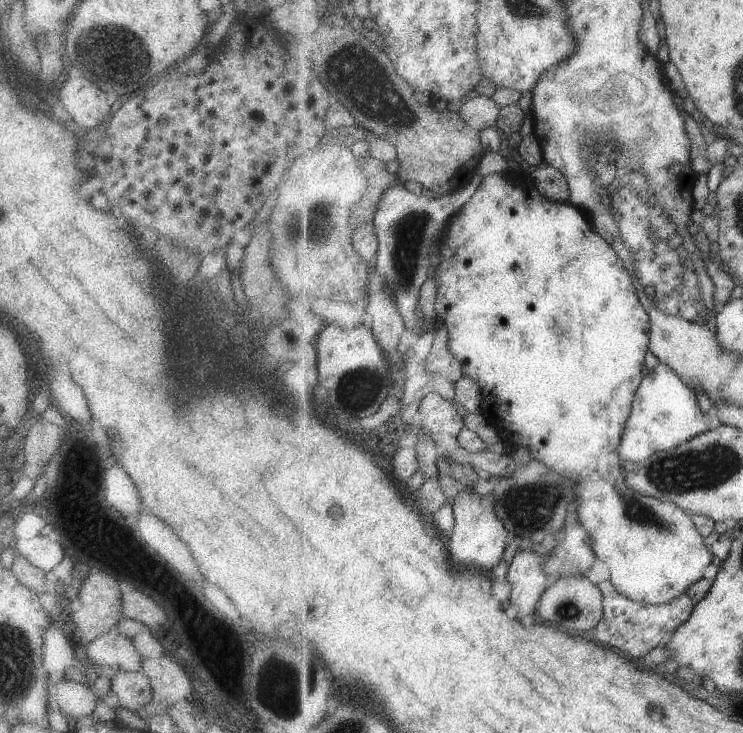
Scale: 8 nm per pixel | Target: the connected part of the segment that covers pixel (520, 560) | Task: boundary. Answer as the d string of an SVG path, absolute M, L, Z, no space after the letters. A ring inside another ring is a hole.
M534 552L517 553L509 567L507 580L512 584L510 602L519 609L518 618L522 614L536 614L544 594L549 590L550 576L544 571L546 556Z

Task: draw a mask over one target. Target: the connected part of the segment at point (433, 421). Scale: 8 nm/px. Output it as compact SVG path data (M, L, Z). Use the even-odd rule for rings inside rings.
M431 393L424 398L417 424L420 428L426 428L431 434L449 434L456 438L467 428L467 421L458 412L456 404L437 393Z

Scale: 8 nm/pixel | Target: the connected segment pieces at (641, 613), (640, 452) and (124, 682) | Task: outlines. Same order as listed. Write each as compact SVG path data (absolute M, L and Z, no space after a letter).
M608 580L599 584L605 599L604 620L591 634L594 640L608 647L618 648L632 658L643 658L654 648L665 644L668 639L686 624L694 614L697 604L687 594L681 595L676 601L668 604L644 604L628 598L620 593L614 582Z
M667 363L648 369L635 397L632 415L619 441L622 461L644 463L657 453L672 451L710 431L708 414L700 406L697 390Z
M119 671L111 682L111 690L116 693L124 709L138 713L138 710L152 702L153 690L150 680L141 671L136 673Z

